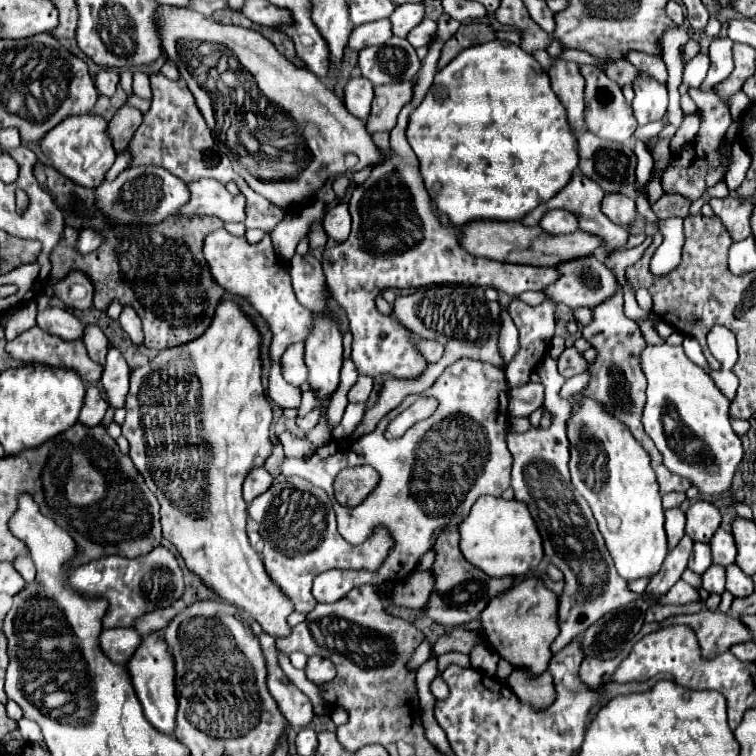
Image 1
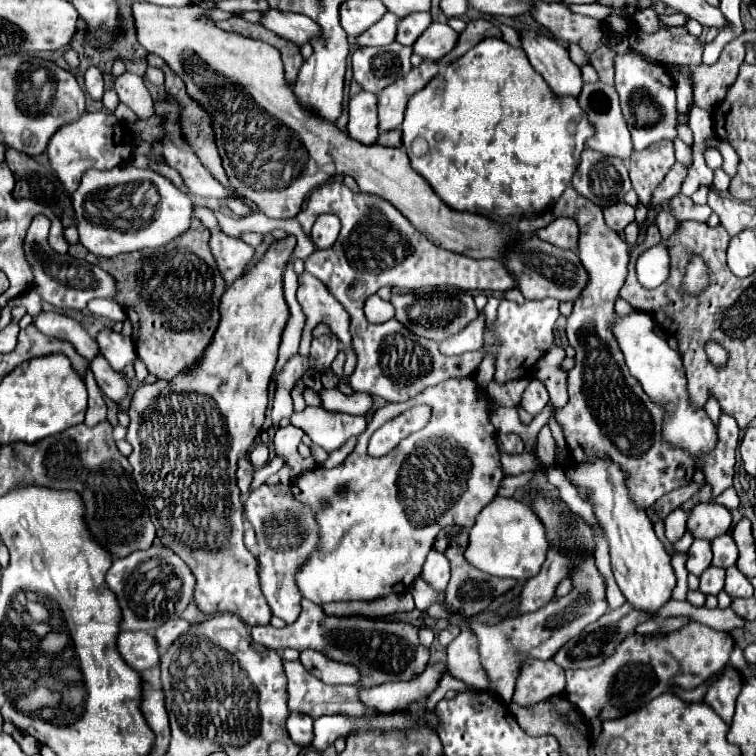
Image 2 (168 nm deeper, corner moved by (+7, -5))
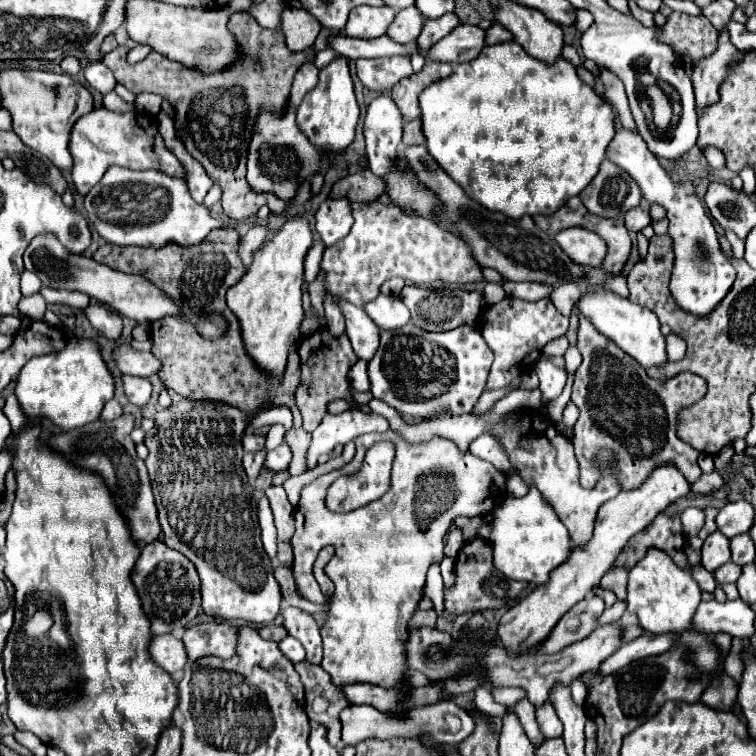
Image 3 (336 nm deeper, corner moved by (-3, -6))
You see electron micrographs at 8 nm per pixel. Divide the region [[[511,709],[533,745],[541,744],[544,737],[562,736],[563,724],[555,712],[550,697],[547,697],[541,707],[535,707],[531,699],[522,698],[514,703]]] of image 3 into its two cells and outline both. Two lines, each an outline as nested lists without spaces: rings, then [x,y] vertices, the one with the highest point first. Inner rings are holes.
[[[550,697],[541,704],[541,707],[535,707],[535,716],[537,724],[545,738],[561,737],[563,733],[563,724],[555,712]]]
[[[522,698],[511,706],[513,713],[517,716],[520,725],[525,729],[533,745],[539,745],[545,736],[542,735],[541,729],[537,724],[537,716],[535,716],[535,705],[531,703],[531,699]]]

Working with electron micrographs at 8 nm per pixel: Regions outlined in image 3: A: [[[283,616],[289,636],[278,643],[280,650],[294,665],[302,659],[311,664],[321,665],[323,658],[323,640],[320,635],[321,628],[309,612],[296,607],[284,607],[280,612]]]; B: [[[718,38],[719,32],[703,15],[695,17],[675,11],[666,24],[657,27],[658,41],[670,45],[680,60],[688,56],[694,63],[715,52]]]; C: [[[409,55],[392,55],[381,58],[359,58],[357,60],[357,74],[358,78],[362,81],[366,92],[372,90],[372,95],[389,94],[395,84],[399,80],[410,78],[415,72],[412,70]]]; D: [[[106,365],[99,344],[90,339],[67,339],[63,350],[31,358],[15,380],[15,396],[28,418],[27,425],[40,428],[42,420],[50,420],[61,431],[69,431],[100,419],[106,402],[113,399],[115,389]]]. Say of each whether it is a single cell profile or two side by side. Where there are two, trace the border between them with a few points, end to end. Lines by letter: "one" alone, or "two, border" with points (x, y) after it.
A: two, border (289, 636), (291, 635), (301, 644), (304, 649), (305, 658)
B: one
C: one
D: one

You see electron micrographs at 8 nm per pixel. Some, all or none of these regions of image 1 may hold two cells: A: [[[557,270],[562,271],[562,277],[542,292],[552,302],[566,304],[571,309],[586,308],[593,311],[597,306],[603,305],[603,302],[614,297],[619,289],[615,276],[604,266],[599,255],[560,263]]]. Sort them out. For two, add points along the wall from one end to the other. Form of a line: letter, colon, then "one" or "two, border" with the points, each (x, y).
A: one

